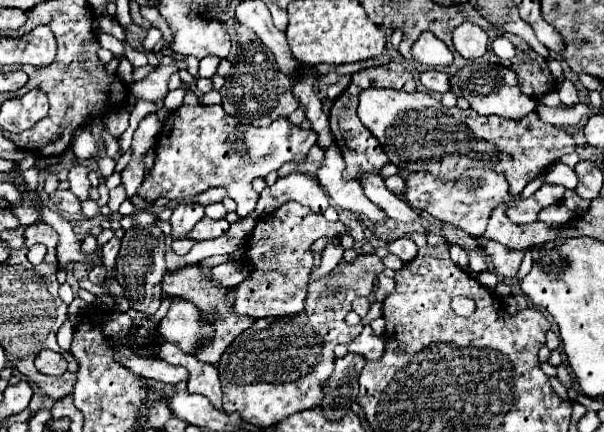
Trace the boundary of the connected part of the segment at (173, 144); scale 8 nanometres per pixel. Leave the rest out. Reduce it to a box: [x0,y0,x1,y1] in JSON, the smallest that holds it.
[136,104,318,208]

